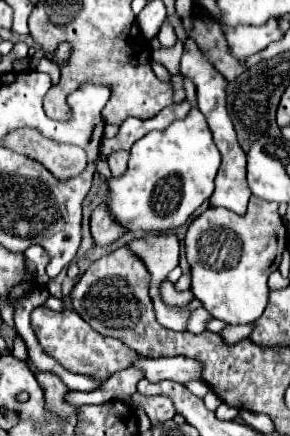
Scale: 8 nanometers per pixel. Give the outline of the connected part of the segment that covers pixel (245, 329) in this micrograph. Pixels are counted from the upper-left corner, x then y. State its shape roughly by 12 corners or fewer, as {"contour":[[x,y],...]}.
{"contour":[[233,325],[219,334],[225,343],[249,337],[253,325]]}

